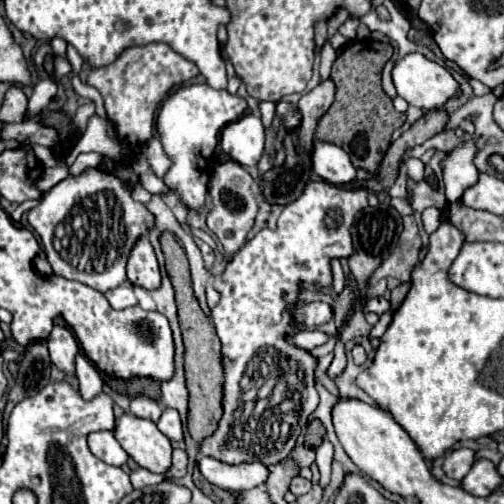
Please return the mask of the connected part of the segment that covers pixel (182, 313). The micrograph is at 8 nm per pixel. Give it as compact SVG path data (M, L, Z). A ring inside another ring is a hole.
M168 232L160 236L160 244L166 256L166 272L170 276L170 282L176 290L176 304L178 304L178 320L184 336L184 366L186 366L186 384L190 392L190 412L188 412L188 430L196 444L200 440L206 440L216 432L216 424L222 416L222 400L224 400L224 364L220 360L220 338L216 336L216 328L208 320L208 316L202 312L194 290L192 290L192 278L190 278L190 264L184 256L182 246L176 242L176 238Z

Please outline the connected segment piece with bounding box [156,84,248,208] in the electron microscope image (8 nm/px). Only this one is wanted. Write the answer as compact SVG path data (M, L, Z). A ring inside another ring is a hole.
M208 84L180 86L162 104L156 118L156 128L164 152L172 160L172 168L164 176L164 182L188 208L200 208L204 204L210 178L210 172L204 172L206 160L214 154L220 130L240 118L246 108L248 106L240 96L232 96L226 90L214 90Z

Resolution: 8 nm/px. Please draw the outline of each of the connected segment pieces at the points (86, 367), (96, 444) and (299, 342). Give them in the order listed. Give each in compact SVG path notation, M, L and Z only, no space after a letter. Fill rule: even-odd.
M78 352L76 356L76 376L80 382L80 396L84 396L84 400L92 400L102 392L102 374L82 352Z
M108 430L88 434L88 448L96 458L100 458L102 462L112 464L112 466L122 466L128 458L128 454L122 450L122 446L114 438L114 434Z
M290 332L290 334L286 334L286 340L290 344L296 344L296 346L300 346L300 348L304 348L304 350L310 352L316 346L326 344L328 336L322 334L322 332Z

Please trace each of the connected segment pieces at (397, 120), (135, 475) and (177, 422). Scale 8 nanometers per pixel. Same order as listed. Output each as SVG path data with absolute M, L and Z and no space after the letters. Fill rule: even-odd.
M378 42L378 50L368 44L354 50L354 46L346 46L342 54L336 58L336 100L330 110L320 118L316 128L316 138L324 142L334 142L344 148L356 168L362 168L370 174L378 168L384 152L390 146L392 132L404 124L406 114L394 110L392 100L382 90L382 68L392 56L392 44ZM348 90L350 90L350 106L348 106Z
M140 468L140 470L134 470L134 472L130 474L130 482L132 482L132 486L134 486L136 490L138 490L138 488L144 488L144 486L152 486L152 484L156 484L156 474L150 472L150 470Z
M170 408L164 410L162 418L158 420L158 428L170 440L176 440L176 442L184 440L184 436L182 436L182 420L180 420L180 414L176 410L170 410Z

